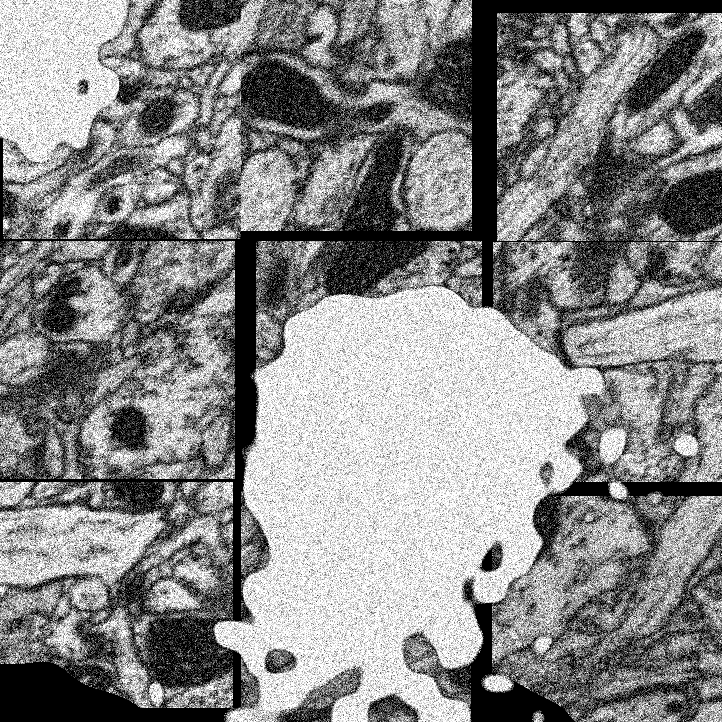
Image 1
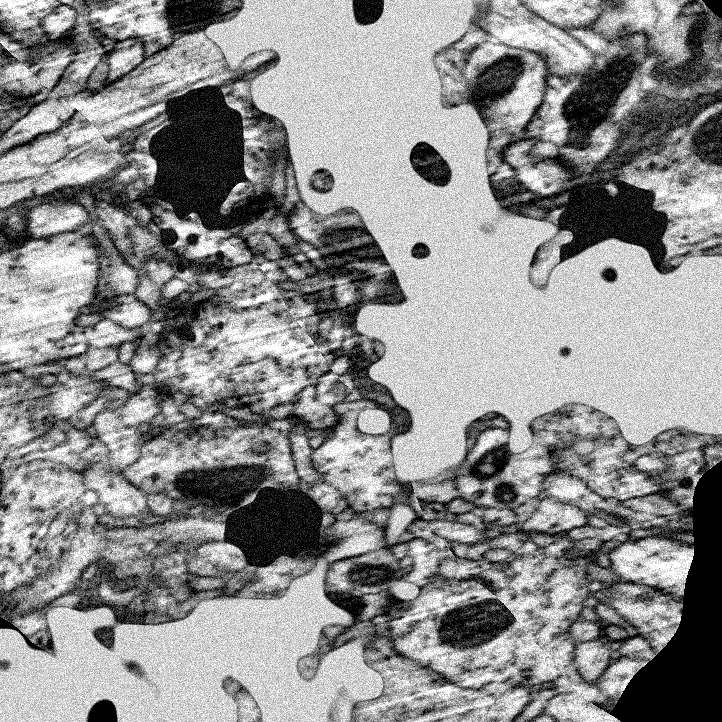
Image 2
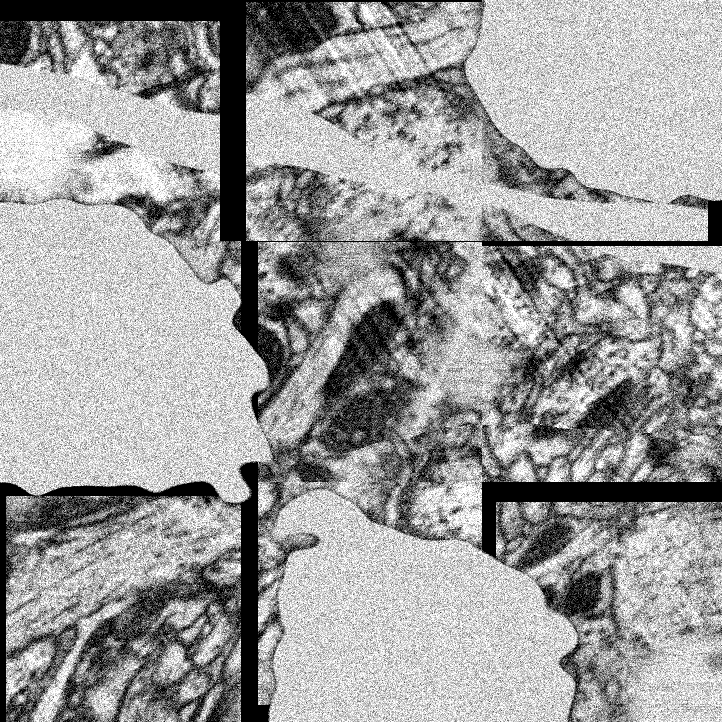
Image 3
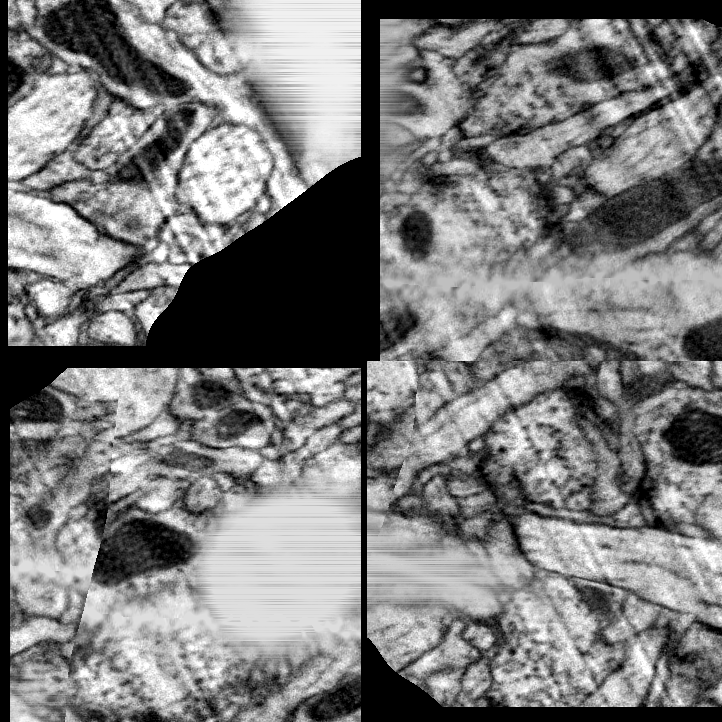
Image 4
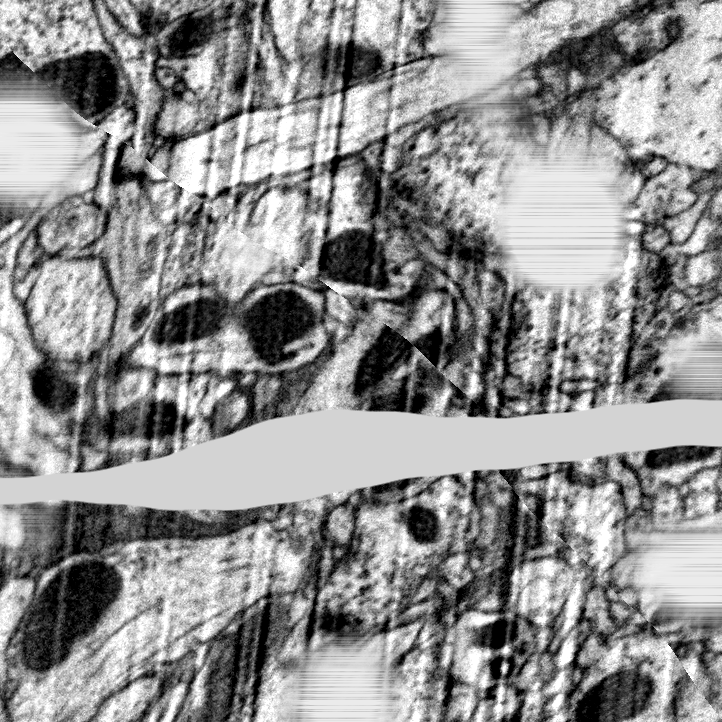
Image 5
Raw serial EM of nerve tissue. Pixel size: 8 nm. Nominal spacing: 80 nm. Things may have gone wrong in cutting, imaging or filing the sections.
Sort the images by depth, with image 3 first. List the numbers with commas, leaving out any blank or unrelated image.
3, 2, 5, 4, 1

